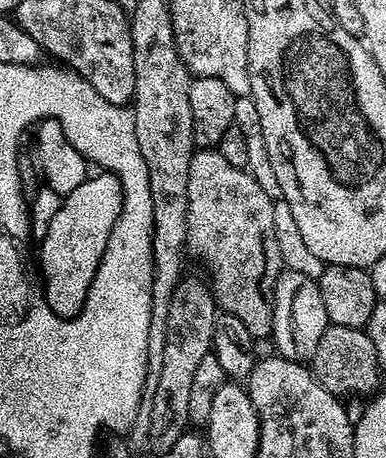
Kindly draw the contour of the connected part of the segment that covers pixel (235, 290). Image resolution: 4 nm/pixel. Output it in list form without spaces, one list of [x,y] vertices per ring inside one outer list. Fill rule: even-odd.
[[[198,148],[190,155],[185,249],[206,265],[217,309],[240,320],[253,339],[270,334],[272,302],[262,295],[262,277],[266,274],[266,242],[268,246],[273,211],[268,192],[245,169],[228,164],[218,148]]]

